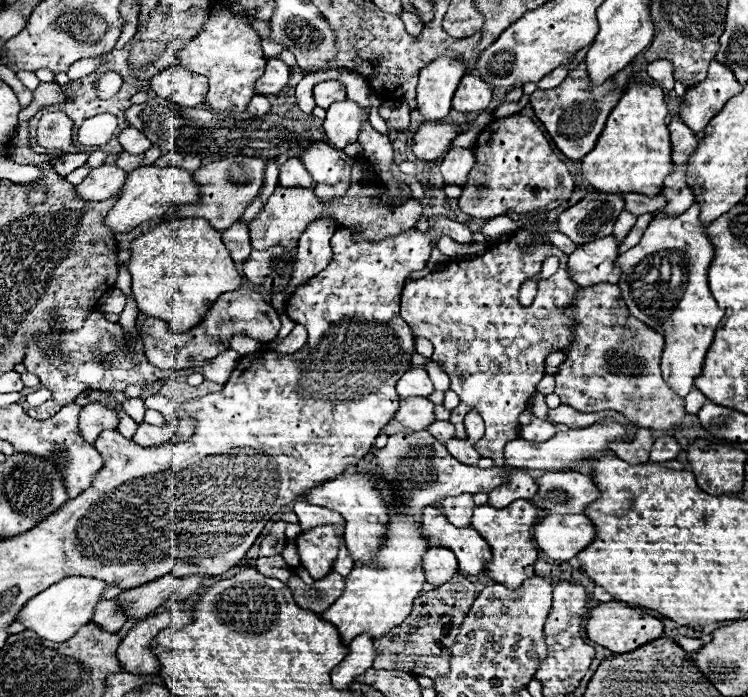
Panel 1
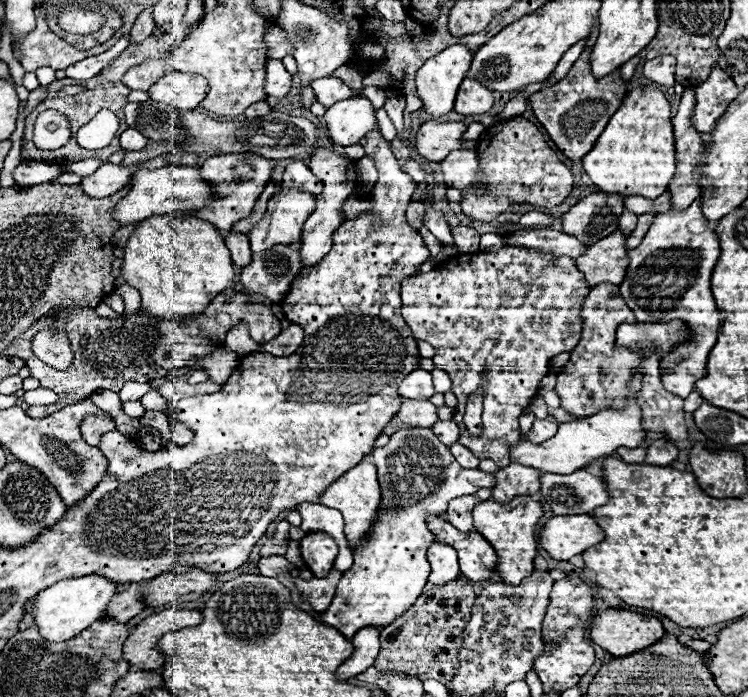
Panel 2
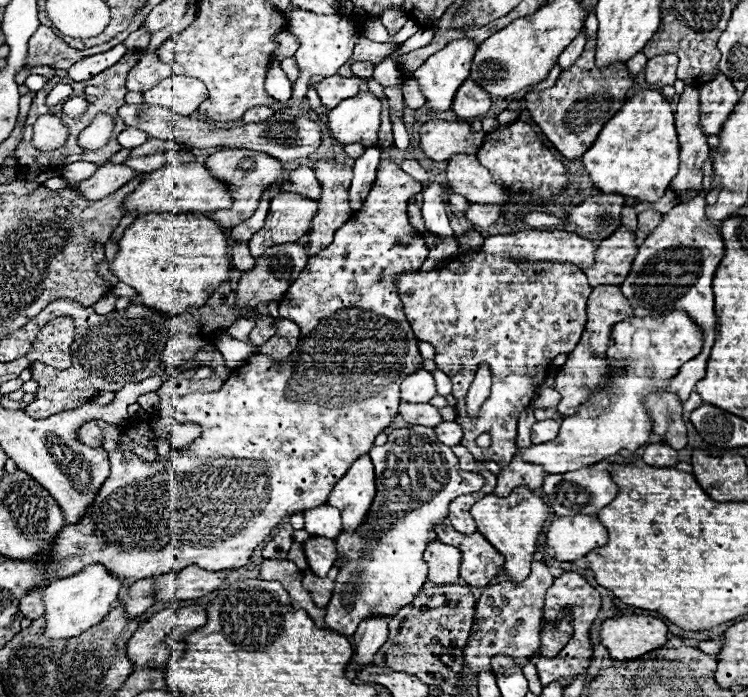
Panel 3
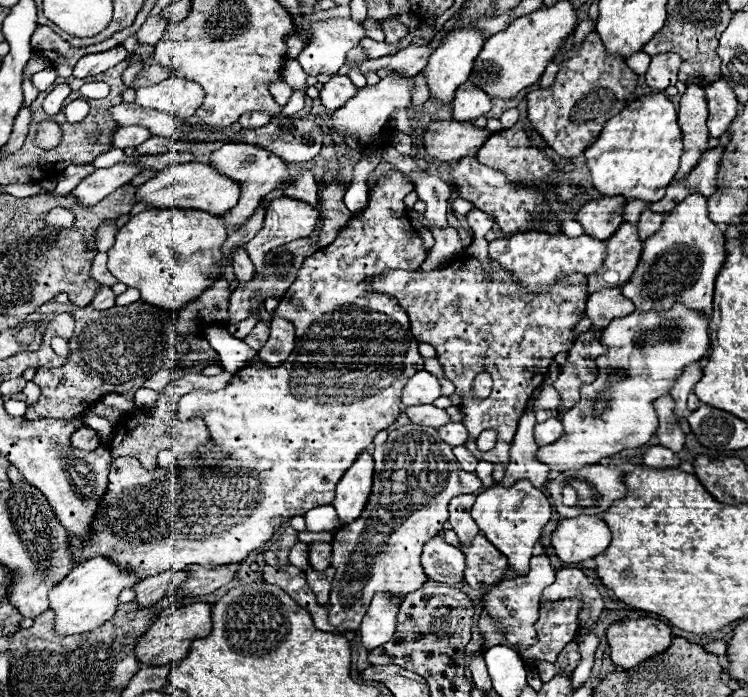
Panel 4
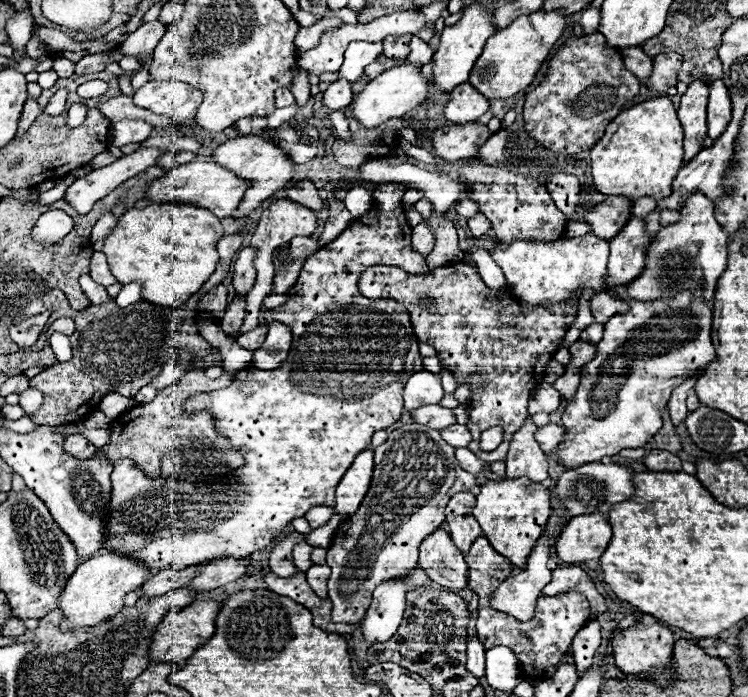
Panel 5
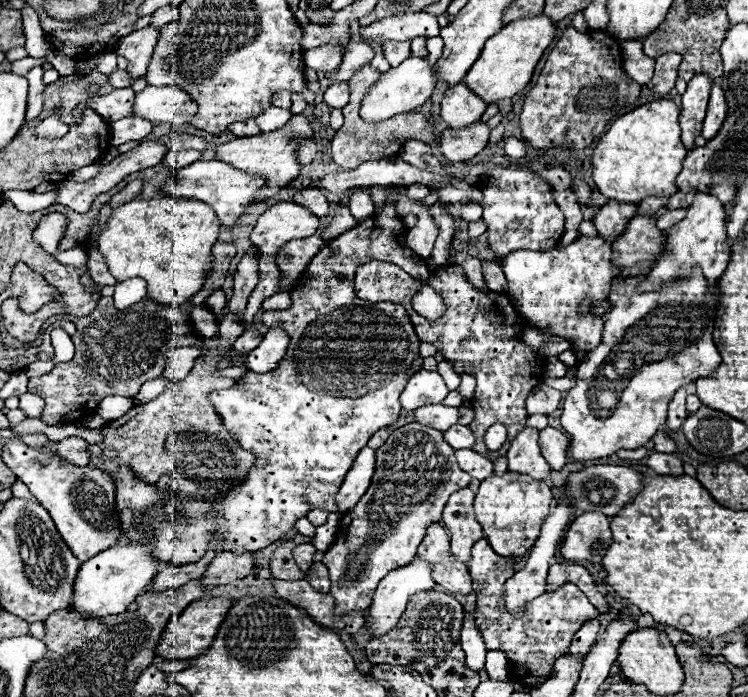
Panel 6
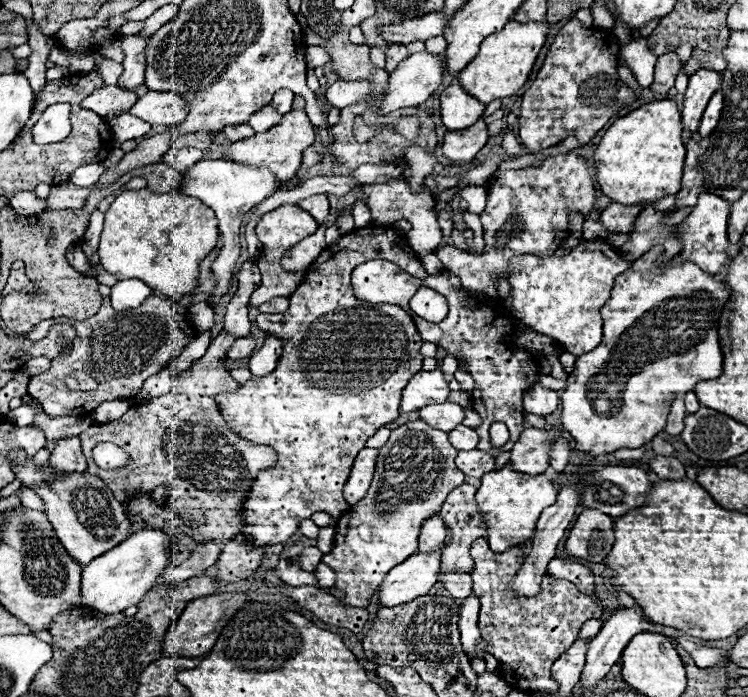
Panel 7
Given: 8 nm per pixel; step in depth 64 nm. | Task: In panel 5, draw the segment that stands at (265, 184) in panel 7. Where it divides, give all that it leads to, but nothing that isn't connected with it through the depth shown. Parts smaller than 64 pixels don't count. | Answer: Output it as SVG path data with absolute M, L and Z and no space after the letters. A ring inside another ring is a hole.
M190 162L190 164L182 164L176 166L174 170L170 170L164 178L156 180L150 184L148 190L148 198L154 202L188 202L188 204L196 204L202 208L210 208L218 218L232 218L232 214L238 210L246 190L252 184L240 176L236 176L234 172L226 170L224 166L216 164L216 162Z

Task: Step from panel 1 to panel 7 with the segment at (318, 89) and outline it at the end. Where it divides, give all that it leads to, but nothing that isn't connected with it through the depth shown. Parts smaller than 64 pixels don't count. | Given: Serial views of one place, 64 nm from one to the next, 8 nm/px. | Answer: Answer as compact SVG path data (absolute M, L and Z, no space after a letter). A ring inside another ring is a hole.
M336 80L328 90L326 90L326 100L330 106L336 106L336 108L346 108L346 106L352 106L360 100L364 100L368 94L368 84L362 82L362 80L354 80L354 82L348 82L348 80Z

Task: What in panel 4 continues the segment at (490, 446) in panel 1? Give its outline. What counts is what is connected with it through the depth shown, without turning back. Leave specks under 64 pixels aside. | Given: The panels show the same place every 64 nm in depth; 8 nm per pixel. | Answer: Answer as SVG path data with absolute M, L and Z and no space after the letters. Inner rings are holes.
M458 258L448 268L432 272L390 270L370 278L368 292L394 296L408 312L416 340L436 348L446 378L452 380L456 392L464 396L462 424L470 434L466 448L478 460L506 464L518 420L524 414L532 392L542 384L548 372L540 368L548 368L554 356L558 352L568 352L574 342L572 328L584 312L588 288L584 276L572 276L572 280L564 280L564 284L548 296L524 296L524 292L508 280L508 272L504 272L500 264L492 262L492 266L492 282L486 282L476 258ZM480 372L488 372L494 386L488 398L476 402L472 396L472 380ZM490 428L498 430L498 444L490 452L476 450L478 434Z

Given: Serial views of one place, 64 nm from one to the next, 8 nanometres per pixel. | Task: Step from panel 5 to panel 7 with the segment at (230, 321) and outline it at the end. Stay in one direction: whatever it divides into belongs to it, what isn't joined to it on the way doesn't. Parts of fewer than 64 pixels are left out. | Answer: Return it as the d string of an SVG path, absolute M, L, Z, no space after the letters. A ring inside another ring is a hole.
M222 330L212 340L206 354L194 360L190 370L184 370L182 376L172 379L168 394L130 408L112 424L94 424L80 434L82 452L88 458L86 474L102 478L122 506L128 506L128 500L134 496L152 494L158 486L164 486L164 500L168 508L180 510L190 506L204 514L204 524L198 528L198 534L194 534L194 540L200 542L232 540L242 532L246 526L242 506L248 498L252 482L256 480L258 472L276 464L276 452L270 446L258 446L238 438L218 410L216 396L220 392L234 392L238 388L238 382L224 366L226 352L232 344L234 336L228 336ZM98 442L118 444L132 456L134 464L128 470L100 470L92 460L92 448Z

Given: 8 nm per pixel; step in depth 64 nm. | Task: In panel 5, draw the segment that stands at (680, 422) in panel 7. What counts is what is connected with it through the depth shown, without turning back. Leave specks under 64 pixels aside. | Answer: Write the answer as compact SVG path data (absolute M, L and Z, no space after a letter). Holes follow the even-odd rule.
M690 378L686 380L684 384L680 384L672 396L670 396L670 402L668 402L668 412L670 412L670 420L674 426L678 426L690 412L686 410L686 396L688 396L688 390L696 384L696 378Z

